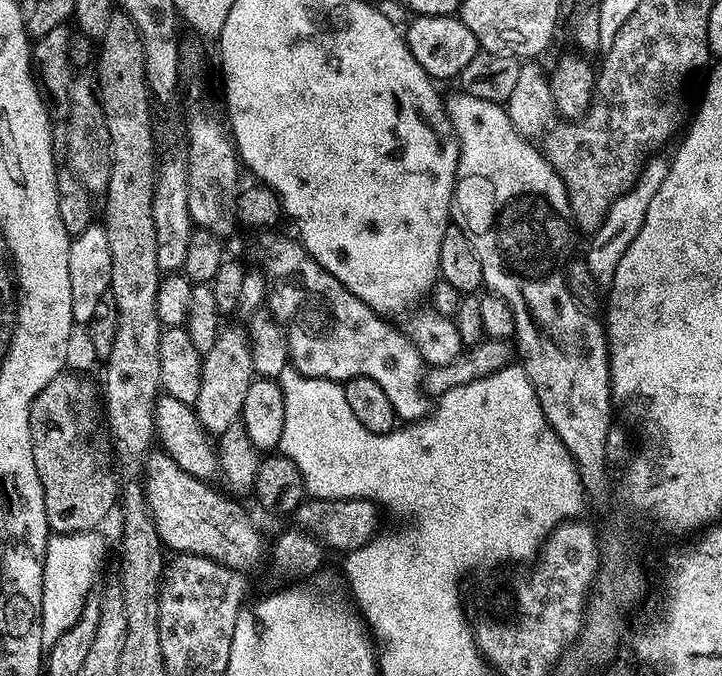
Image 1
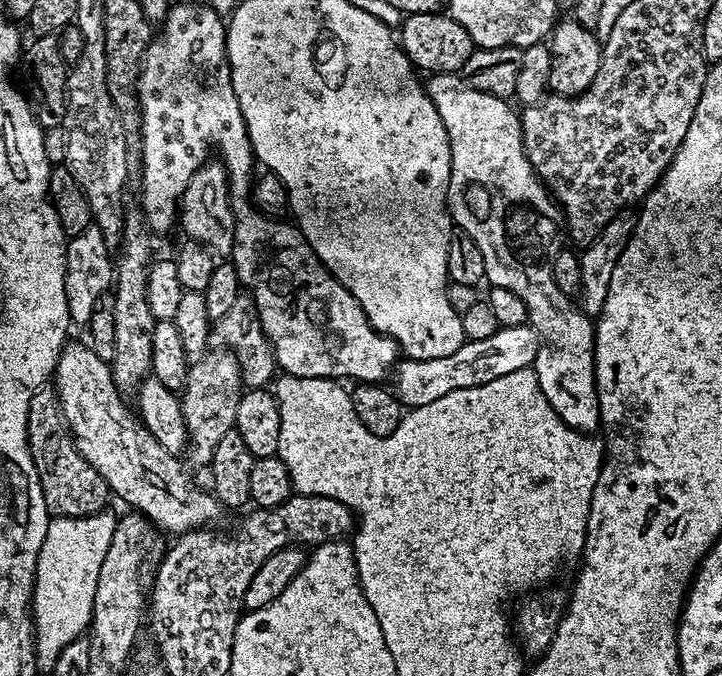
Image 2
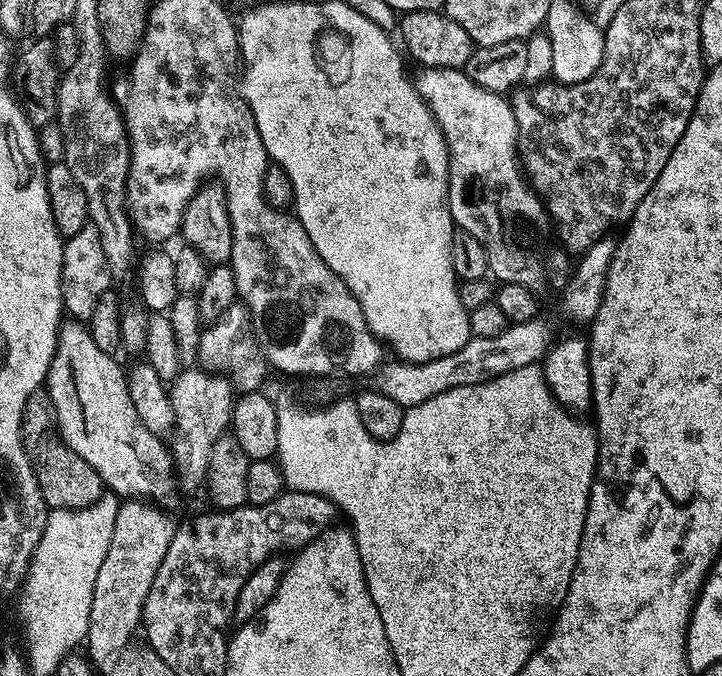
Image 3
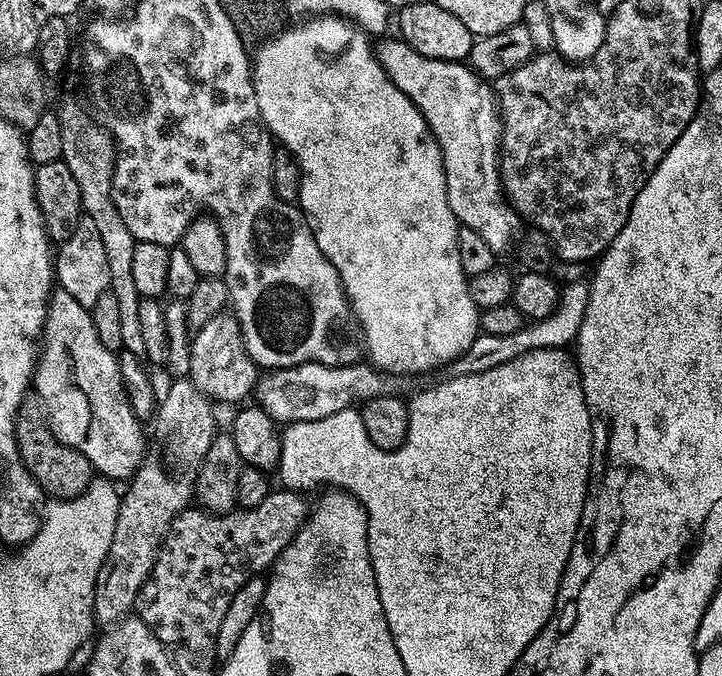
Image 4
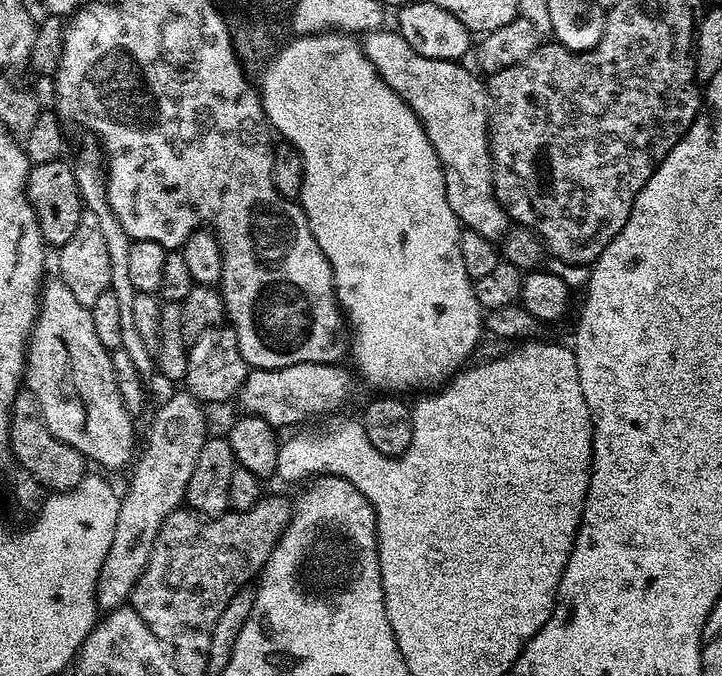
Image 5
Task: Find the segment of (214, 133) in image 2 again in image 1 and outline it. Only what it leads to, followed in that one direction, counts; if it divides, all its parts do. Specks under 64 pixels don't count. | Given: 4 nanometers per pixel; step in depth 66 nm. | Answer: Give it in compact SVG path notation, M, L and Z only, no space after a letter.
M264 230L252 244L255 267L268 288L267 306L288 338L291 367L301 376L343 382L365 376L386 390L401 421L427 416L430 400L422 391L422 361L418 350L403 331L358 298L334 274L325 270L304 249L299 239L291 240L280 230Z

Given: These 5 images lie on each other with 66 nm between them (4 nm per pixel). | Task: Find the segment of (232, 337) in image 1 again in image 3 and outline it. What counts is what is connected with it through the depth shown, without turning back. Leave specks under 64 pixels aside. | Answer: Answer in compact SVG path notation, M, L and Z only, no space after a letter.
M199 367L185 368L171 381L174 431L170 436L170 455L178 488L184 492L201 491L214 442L229 431L232 423L234 388L223 375Z

